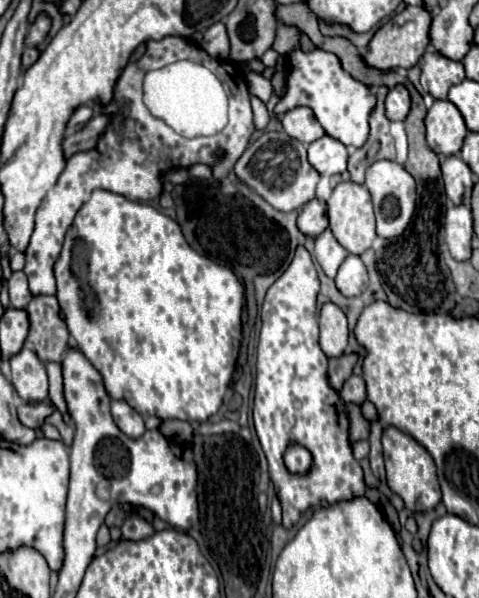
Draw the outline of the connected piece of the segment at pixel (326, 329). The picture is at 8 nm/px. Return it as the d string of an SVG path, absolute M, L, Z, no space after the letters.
M326 303L320 309L320 347L328 357L340 357L348 345L348 321L344 311Z

